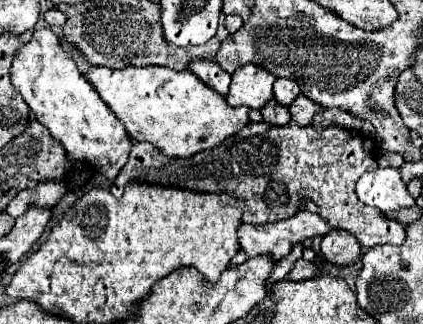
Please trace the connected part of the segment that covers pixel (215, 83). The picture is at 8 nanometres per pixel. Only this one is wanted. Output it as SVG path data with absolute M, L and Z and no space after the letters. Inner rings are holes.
M193 61L193 63L189 63L189 71L193 73L193 75L197 75L207 87L211 87L211 89L215 89L217 93L221 93L221 95L227 95L227 91L229 91L229 83L231 83L231 77L215 63L215 61Z

